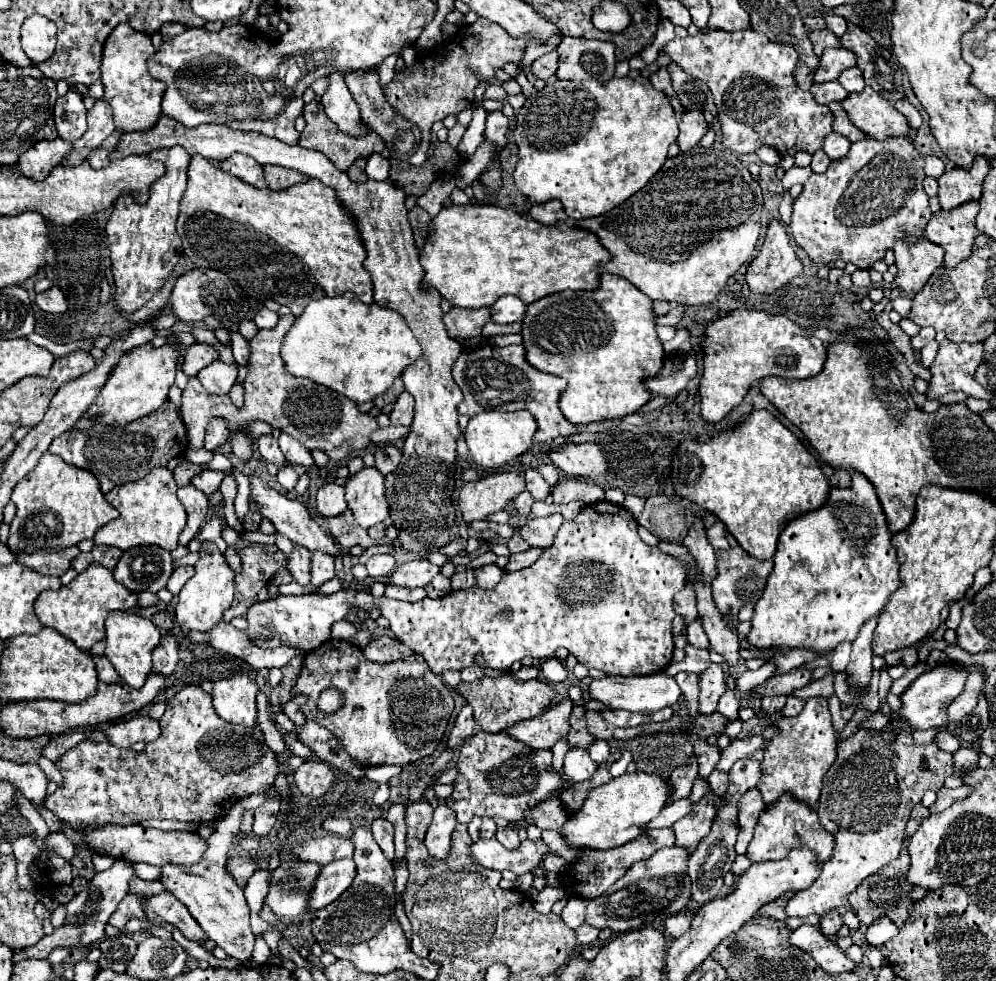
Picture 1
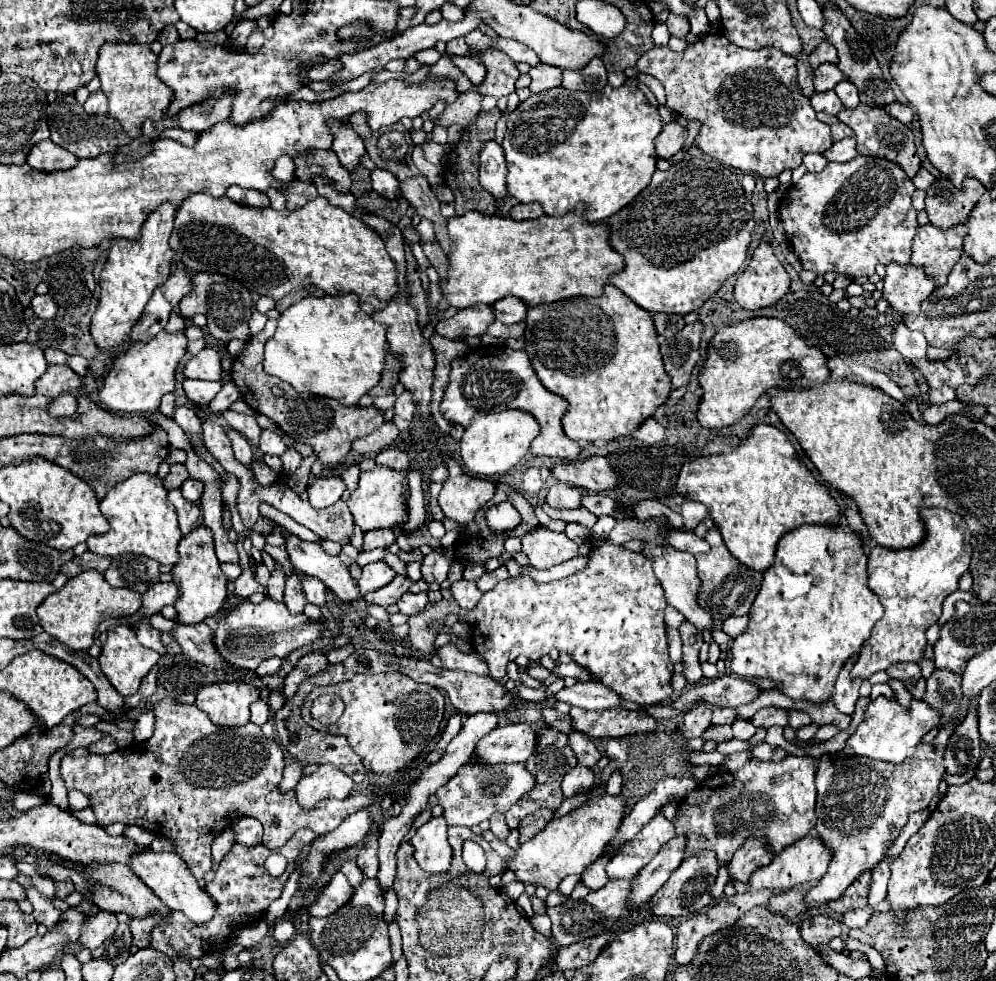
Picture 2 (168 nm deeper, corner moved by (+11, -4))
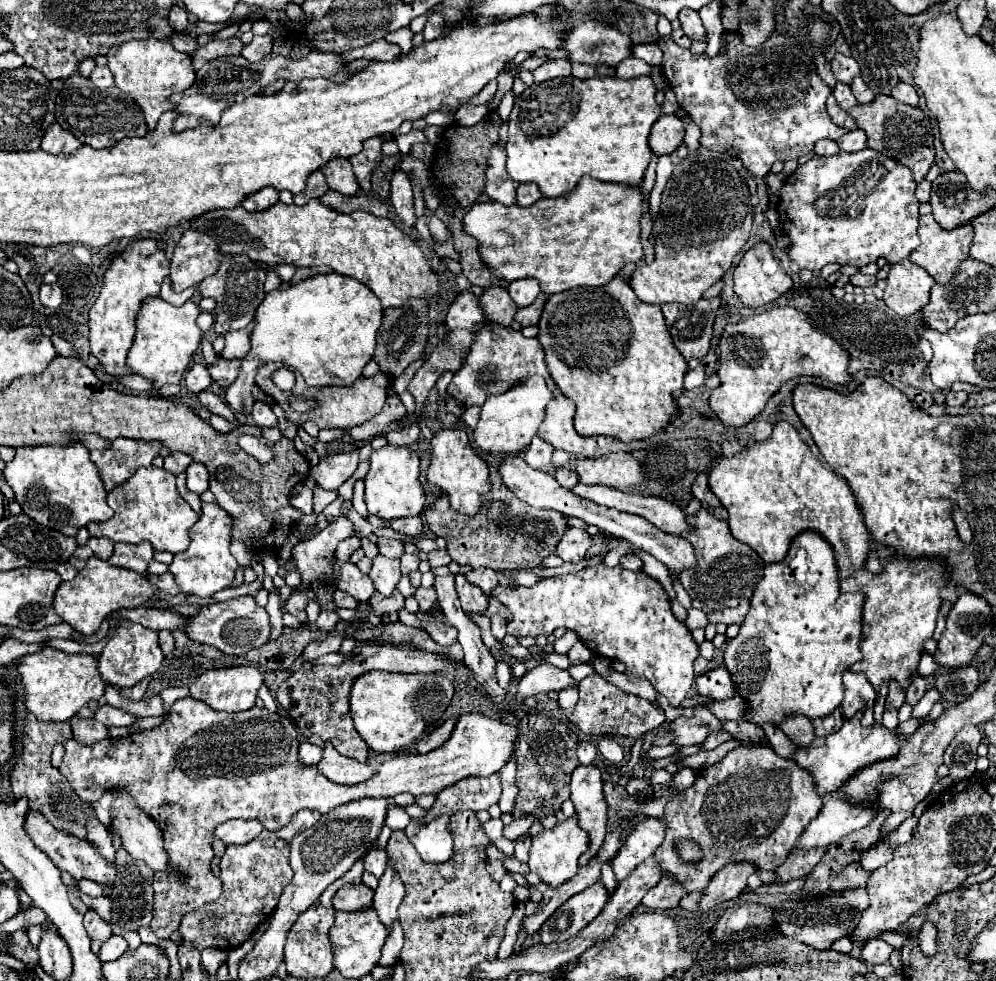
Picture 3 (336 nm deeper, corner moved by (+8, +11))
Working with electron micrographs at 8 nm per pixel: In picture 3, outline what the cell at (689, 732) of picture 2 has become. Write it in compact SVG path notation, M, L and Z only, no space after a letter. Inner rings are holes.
M705 704L693 706L691 718L677 718L669 724L669 730L673 730L675 740L673 744L689 746L689 744L701 744L713 731L721 731L721 722L713 716L713 712Z

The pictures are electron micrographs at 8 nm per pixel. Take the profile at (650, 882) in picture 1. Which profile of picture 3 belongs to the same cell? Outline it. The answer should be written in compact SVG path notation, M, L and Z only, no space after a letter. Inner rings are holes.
M595 882L593 886L585 888L583 892L571 896L547 922L541 926L541 942L563 942L583 930L595 916L605 908L609 900L609 892L603 882Z

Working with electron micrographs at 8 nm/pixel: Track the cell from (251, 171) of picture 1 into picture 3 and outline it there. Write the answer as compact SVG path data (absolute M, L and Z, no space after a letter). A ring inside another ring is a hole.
M263 188L263 192L255 192L255 196L247 196L247 200L243 200L241 206L249 212L257 212L273 206L277 200L279 200L279 192L275 188Z

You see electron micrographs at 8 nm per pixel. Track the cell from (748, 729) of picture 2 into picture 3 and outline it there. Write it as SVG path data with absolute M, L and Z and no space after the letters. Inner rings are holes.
M763 724L761 728L765 730L765 736L769 738L771 746L777 750L777 754L781 754L783 758L791 758L793 750L795 750L793 742L777 726L773 726L773 724Z

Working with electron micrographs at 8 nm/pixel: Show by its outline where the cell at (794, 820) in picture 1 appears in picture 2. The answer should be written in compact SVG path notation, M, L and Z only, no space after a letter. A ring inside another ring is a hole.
M746 839L744 847L736 851L732 861L728 863L728 875L730 883L734 881L748 881L750 875L772 861L772 853L764 849L764 839Z

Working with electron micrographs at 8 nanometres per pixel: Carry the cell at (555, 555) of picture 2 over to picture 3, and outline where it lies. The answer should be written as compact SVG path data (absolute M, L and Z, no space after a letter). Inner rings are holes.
M569 526L563 538L559 540L555 552L565 562L579 562L581 558L585 558L585 552L589 550L589 546L591 546L591 536L581 528Z

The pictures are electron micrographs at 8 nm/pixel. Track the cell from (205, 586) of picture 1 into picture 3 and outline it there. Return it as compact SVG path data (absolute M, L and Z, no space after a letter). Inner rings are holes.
M201 504L203 512L197 524L189 530L191 544L185 552L175 554L173 562L169 564L169 572L173 572L179 588L183 594L195 594L199 598L211 598L215 592L229 588L235 578L237 560L229 552L231 542L231 518L219 504Z

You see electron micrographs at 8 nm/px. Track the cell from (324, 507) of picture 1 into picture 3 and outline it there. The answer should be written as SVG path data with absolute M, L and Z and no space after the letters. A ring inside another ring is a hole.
M345 452L345 454L333 454L321 460L317 466L311 468L311 478L315 480L317 486L325 490L337 492L337 488L353 476L353 472L359 466L359 454L355 452Z

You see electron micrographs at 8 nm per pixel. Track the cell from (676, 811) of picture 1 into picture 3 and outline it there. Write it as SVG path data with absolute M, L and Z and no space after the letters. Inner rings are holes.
M604 863L601 868L601 882L603 882L604 886L607 888L607 891L610 894L613 894L615 888L617 887L617 880L615 879L614 872L610 864Z

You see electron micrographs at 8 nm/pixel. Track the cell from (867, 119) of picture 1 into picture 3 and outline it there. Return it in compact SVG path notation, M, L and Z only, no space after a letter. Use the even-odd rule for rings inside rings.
M879 94L879 96L875 96L875 100L871 104L857 104L853 108L849 108L847 114L853 116L857 122L857 128L861 128L867 134L869 148L883 152L883 154L895 158L897 162L909 166L913 172L913 178L917 182L921 182L925 178L929 166L933 164L935 150L933 150L933 132L931 132L929 118L919 108L901 104L893 96Z

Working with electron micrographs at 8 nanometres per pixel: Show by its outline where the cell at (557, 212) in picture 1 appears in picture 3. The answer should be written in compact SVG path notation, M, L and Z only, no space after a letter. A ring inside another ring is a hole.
M519 184L517 186L517 204L519 206L531 206L541 198L541 192L537 184Z

